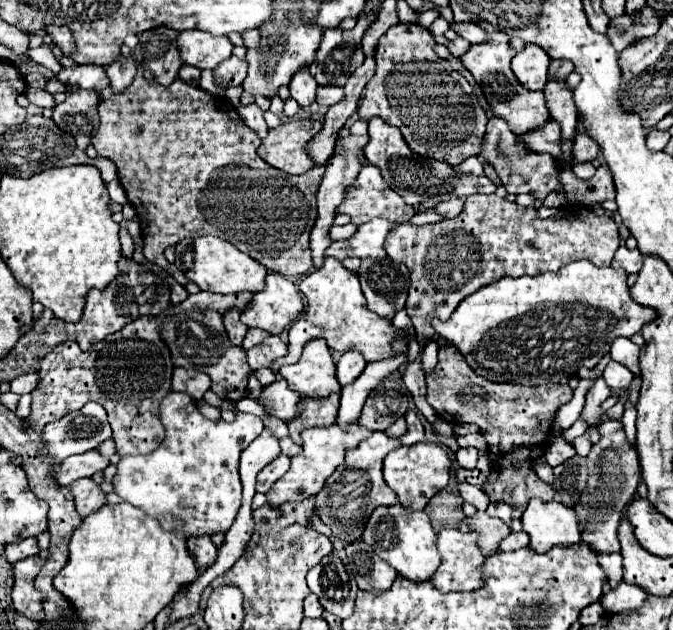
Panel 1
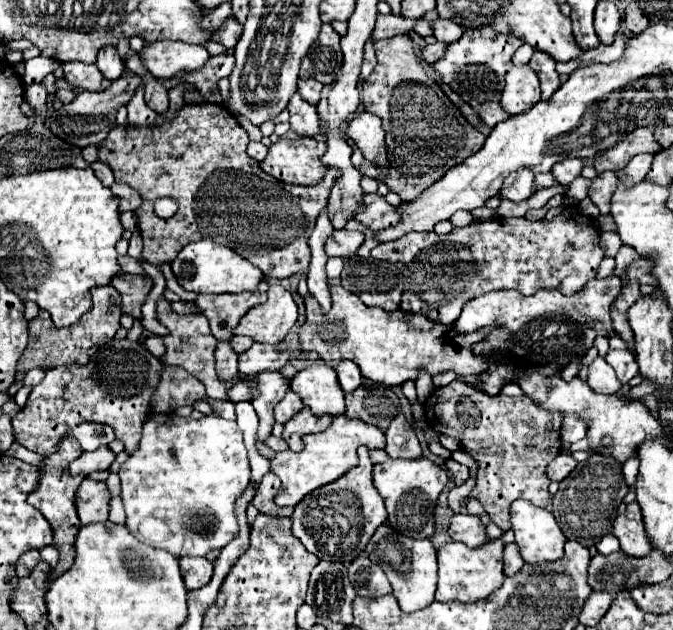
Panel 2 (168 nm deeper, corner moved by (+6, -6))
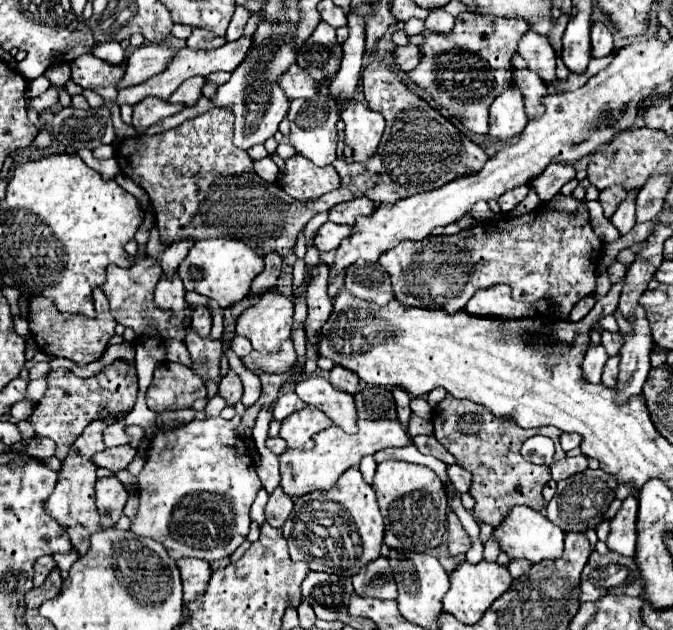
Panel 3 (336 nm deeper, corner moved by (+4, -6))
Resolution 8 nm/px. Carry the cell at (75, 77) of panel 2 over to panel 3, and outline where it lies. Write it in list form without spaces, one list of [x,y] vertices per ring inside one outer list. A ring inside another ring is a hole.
[[[91,53],[81,55],[79,59],[71,61],[71,79],[81,85],[83,89],[93,89],[103,97],[105,105],[109,108],[111,119],[120,139],[127,139],[137,135],[132,125],[124,123],[120,117],[120,108],[115,103],[117,95],[117,81],[123,77],[125,67],[103,63],[101,59],[93,57]]]

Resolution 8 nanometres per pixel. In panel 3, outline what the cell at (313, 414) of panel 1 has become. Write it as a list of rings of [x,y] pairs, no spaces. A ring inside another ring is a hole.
[[[307,405],[307,407],[295,411],[293,415],[289,415],[287,419],[283,419],[279,437],[283,437],[287,441],[289,449],[311,449],[313,435],[331,425],[333,425],[333,421],[323,411]]]

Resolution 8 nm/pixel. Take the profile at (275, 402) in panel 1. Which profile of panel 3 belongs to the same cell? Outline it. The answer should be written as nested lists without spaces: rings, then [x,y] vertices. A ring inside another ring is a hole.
[[[287,391],[287,393],[283,393],[283,395],[275,401],[275,405],[273,405],[273,417],[275,417],[277,421],[283,421],[283,419],[289,417],[291,413],[299,411],[303,405],[305,405],[305,403],[297,397],[297,393]]]

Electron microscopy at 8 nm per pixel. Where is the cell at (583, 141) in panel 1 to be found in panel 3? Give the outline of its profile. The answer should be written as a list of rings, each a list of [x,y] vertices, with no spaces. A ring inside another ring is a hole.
[[[555,163],[555,165],[547,167],[547,171],[543,171],[543,175],[537,175],[537,179],[531,179],[531,183],[527,183],[527,185],[535,187],[535,193],[545,203],[545,201],[551,201],[559,193],[559,189],[573,177],[575,177],[575,169],[571,165]]]

